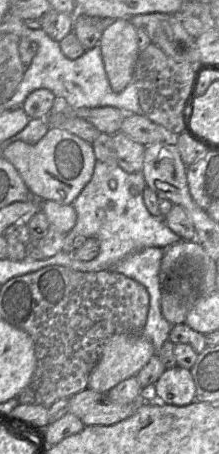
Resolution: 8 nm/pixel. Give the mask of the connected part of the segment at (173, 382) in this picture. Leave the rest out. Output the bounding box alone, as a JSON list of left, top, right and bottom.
[155,366,196,406]

